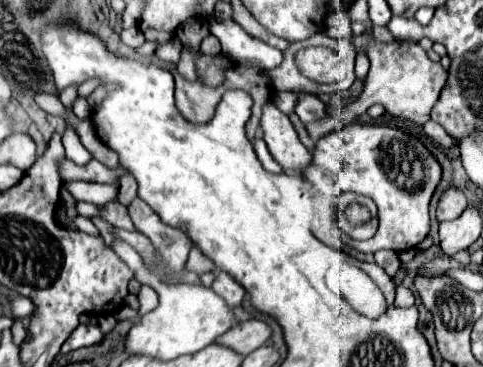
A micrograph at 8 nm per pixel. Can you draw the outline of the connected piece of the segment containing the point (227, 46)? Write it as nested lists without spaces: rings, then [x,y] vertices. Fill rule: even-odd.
[[[209,20],[211,34],[221,42],[223,54],[227,54],[231,60],[255,60],[263,64],[265,68],[277,68],[283,62],[283,52],[249,36],[237,22],[233,20]]]

